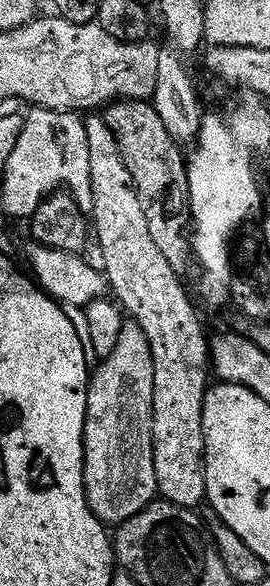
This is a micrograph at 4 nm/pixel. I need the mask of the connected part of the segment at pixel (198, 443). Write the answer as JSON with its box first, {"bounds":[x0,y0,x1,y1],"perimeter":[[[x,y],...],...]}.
{"bounds":[85,115,212,510],"perimeter":[[[90,115],[85,118],[86,135],[88,137],[88,168],[92,175],[92,233],[98,236],[98,249],[102,252],[101,268],[108,282],[108,289],[116,298],[117,304],[132,316],[133,324],[144,331],[148,339],[148,347],[152,351],[154,364],[154,406],[152,407],[152,439],[154,440],[154,466],[156,467],[156,483],[161,500],[170,501],[185,509],[197,510],[206,501],[206,467],[204,454],[204,399],[208,388],[206,369],[211,368],[212,358],[206,333],[202,330],[202,321],[182,286],[179,270],[164,259],[160,247],[152,239],[152,230],[148,228],[148,219],[144,216],[144,206],[140,203],[140,195],[136,191],[136,183],[132,179],[132,171],[128,171],[128,163],[124,163],[124,155],[120,155],[120,143],[116,143],[116,135],[112,135],[112,127],[108,127],[105,116]]]}

